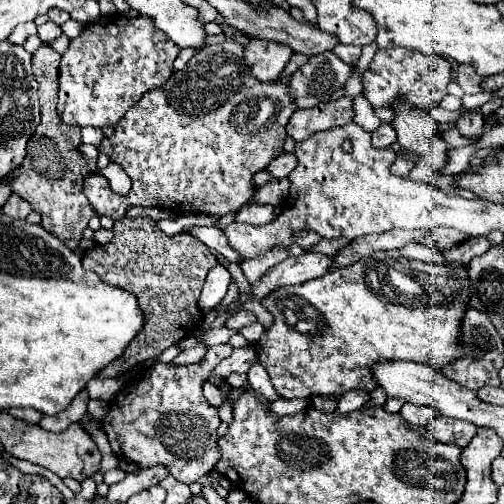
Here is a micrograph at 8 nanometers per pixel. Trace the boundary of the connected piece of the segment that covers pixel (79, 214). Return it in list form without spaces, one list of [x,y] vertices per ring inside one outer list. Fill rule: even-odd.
[[[41,44],[31,54],[31,66],[35,80],[39,84],[39,104],[41,104],[41,124],[37,126],[33,138],[27,146],[27,156],[21,168],[13,172],[13,192],[25,198],[37,214],[41,214],[41,226],[57,236],[67,248],[75,250],[79,246],[79,240],[83,236],[83,230],[87,228],[87,222],[91,216],[95,216],[93,208],[89,206],[87,198],[83,196],[83,182],[85,176],[89,176],[89,168],[85,160],[81,158],[77,146],[81,144],[81,128],[69,126],[57,118],[57,64],[61,60],[61,54],[57,54],[53,48]]]

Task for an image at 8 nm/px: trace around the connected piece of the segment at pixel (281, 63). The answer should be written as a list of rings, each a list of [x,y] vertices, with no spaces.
[[[253,38],[245,46],[245,62],[251,74],[261,82],[273,82],[287,66],[293,50],[289,46]]]

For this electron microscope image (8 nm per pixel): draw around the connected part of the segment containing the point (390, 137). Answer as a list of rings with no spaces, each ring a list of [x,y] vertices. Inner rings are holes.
[[[381,124],[379,130],[371,134],[371,142],[373,142],[373,148],[387,148],[393,142],[397,142],[397,134],[391,124]]]

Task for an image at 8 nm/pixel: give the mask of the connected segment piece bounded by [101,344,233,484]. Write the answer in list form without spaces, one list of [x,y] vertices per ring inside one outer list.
[[[231,344],[211,346],[201,362],[175,366],[173,362],[147,368],[135,382],[125,386],[113,400],[107,416],[101,420],[109,444],[117,456],[143,466],[163,464],[171,468],[171,474],[191,484],[215,468],[221,458],[217,448],[217,428],[221,424],[217,408],[213,408],[203,396],[203,384],[207,382],[211,368],[233,352]]]

